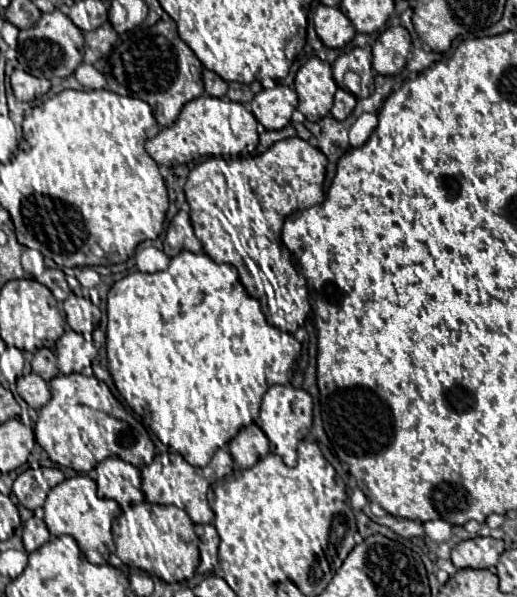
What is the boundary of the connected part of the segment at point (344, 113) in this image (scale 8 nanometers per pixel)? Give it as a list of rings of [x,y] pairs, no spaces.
[[[338,89],[336,95],[334,95],[332,117],[338,119],[338,121],[344,121],[352,113],[354,105],[356,105],[356,97],[350,91],[346,91],[346,89]]]

